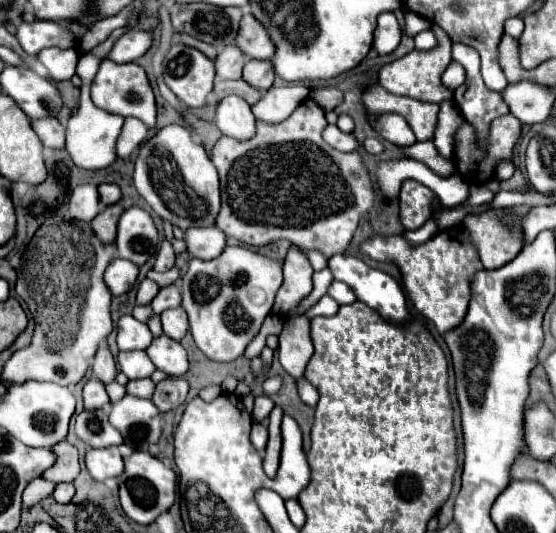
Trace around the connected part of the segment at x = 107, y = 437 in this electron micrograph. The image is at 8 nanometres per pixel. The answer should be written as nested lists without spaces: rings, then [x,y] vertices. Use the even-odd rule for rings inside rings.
[[[108,408],[102,410],[84,410],[76,416],[76,434],[92,448],[120,446],[122,436],[108,422]]]

